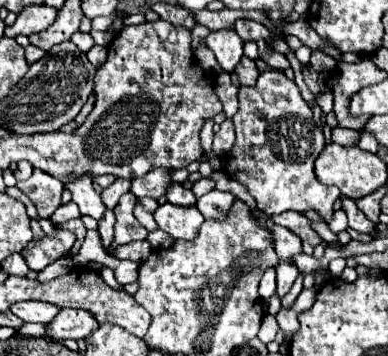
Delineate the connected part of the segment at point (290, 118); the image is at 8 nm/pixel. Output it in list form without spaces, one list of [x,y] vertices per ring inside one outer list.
[[[263,71],[253,87],[241,87],[239,111],[233,123],[237,139],[231,151],[223,155],[223,169],[229,179],[247,187],[257,201],[257,209],[265,215],[315,209],[325,221],[331,221],[333,203],[341,193],[331,185],[319,183],[315,177],[313,163],[325,147],[325,137],[313,121],[311,107],[303,101],[299,87],[281,71]]]

